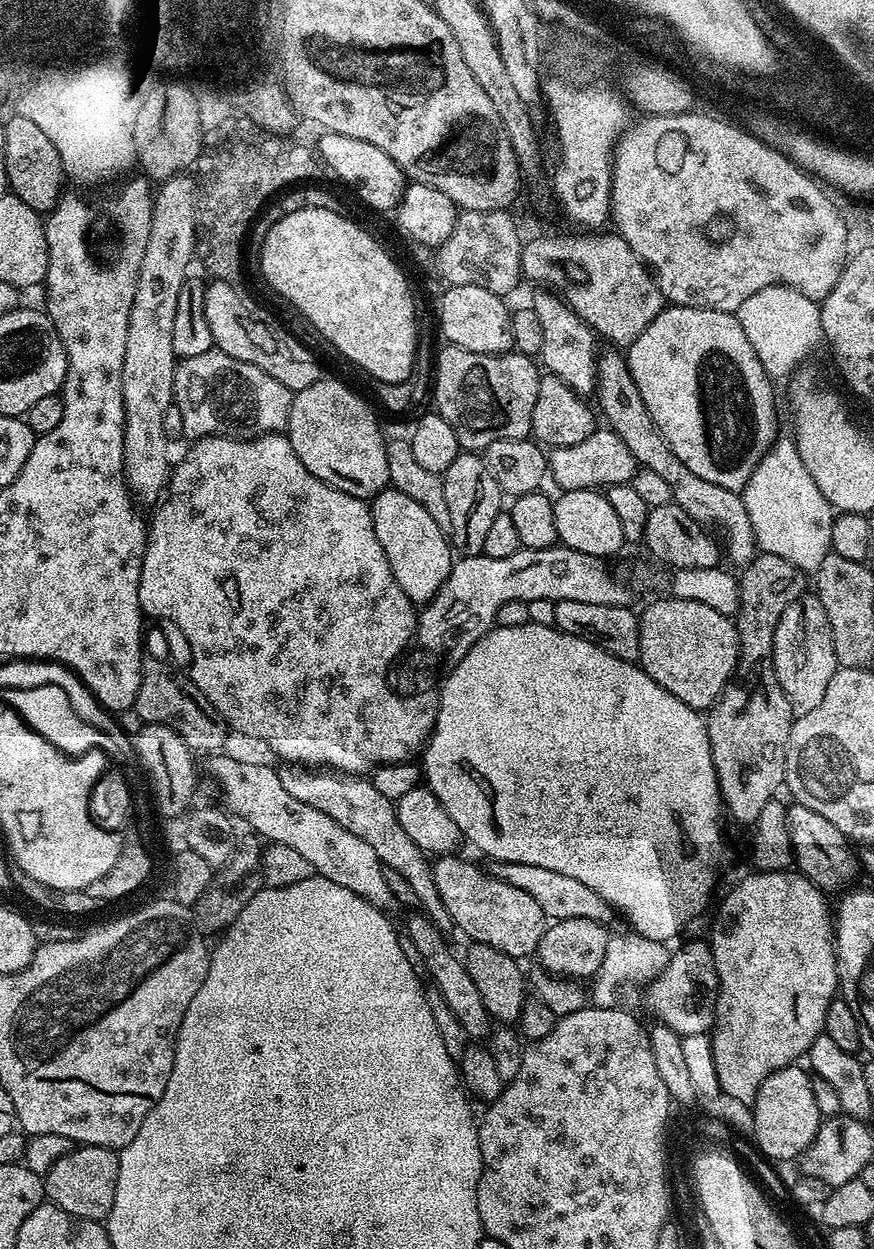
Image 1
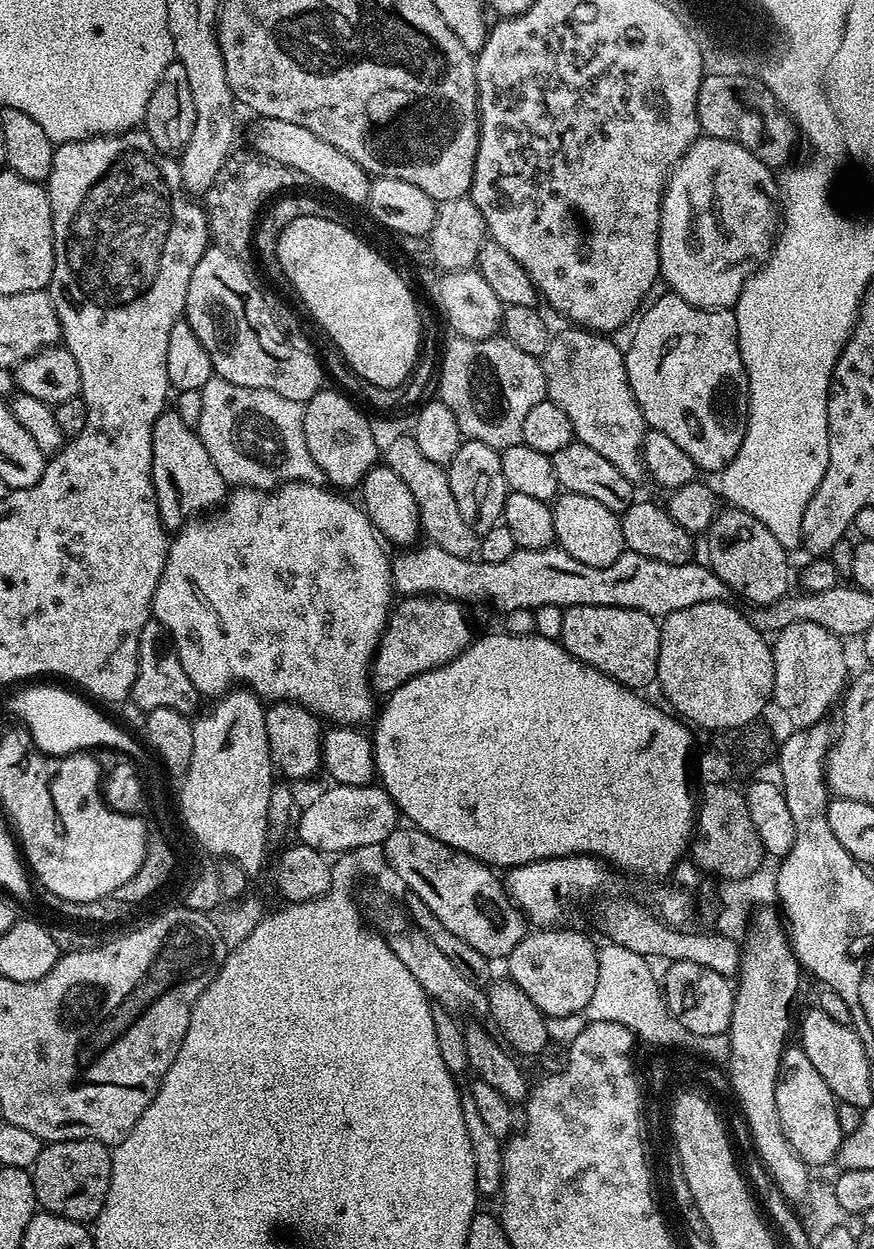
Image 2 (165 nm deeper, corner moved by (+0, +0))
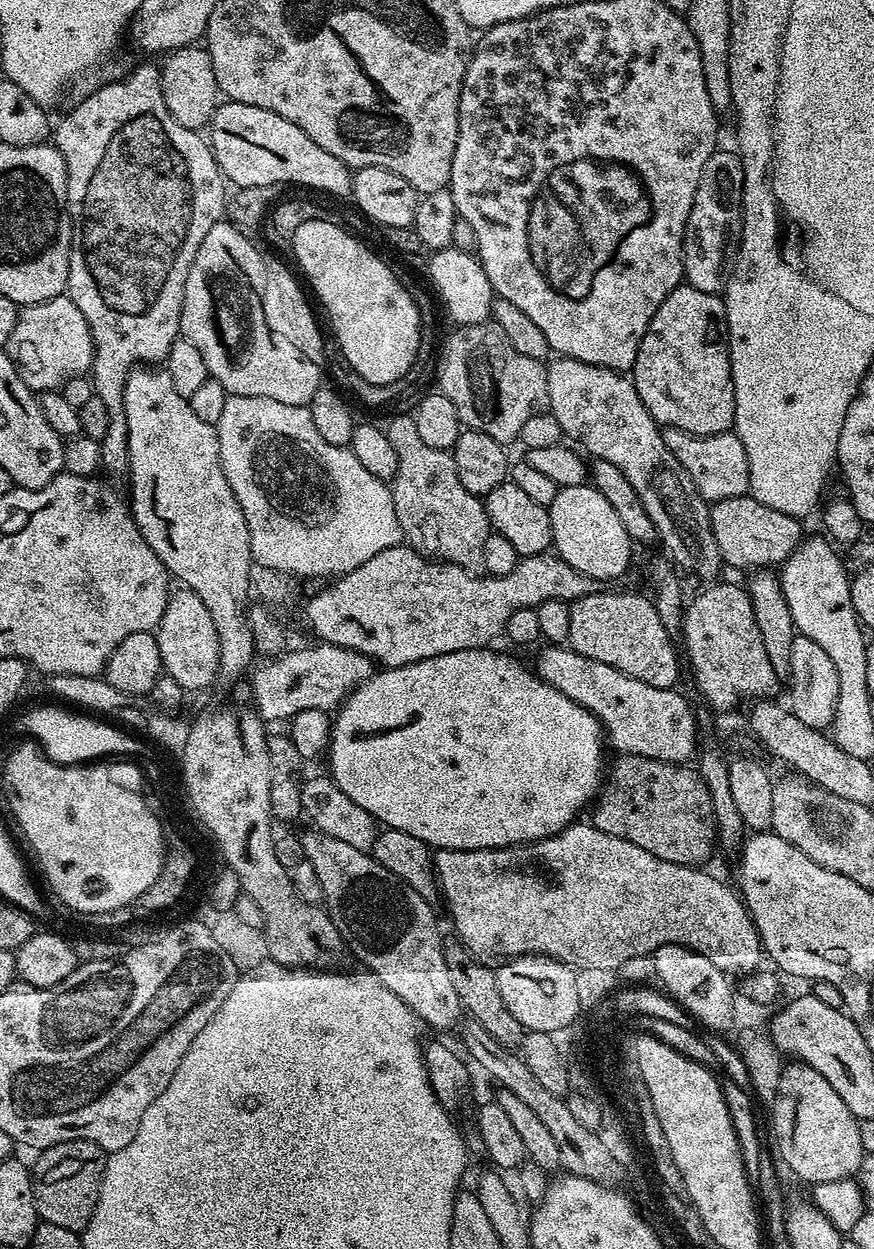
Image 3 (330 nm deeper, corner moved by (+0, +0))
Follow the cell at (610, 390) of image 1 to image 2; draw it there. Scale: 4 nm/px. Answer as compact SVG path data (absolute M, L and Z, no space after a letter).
M739 508L721 509L707 533L709 568L718 575L729 591L750 601L751 605L764 607L773 604L789 593L788 550L754 516Z

